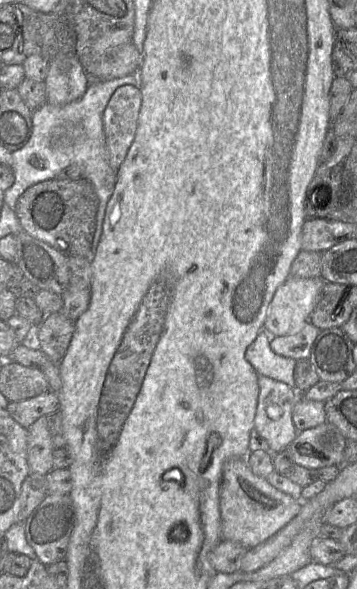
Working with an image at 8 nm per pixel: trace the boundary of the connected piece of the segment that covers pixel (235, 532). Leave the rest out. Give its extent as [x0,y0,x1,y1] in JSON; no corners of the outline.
[220,458,302,548]

